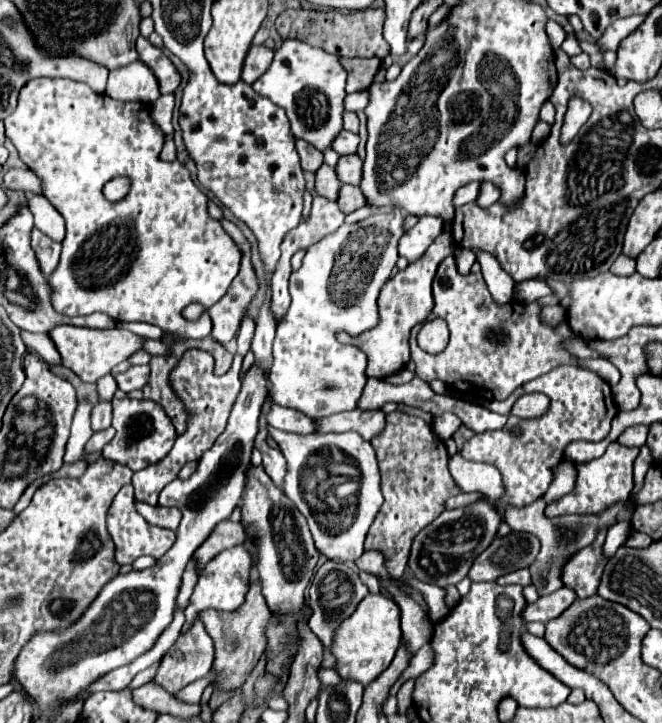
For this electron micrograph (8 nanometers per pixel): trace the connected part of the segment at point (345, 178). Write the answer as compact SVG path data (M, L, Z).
M346 155L340 157L338 165L336 165L336 173L340 177L342 183L350 183L350 185L360 185L362 181L362 159L358 155Z

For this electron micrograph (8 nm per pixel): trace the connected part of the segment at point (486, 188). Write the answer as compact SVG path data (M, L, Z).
M486 181L486 183L482 183L482 187L480 187L480 195L478 195L478 205L480 207L490 207L492 203L496 203L500 199L500 189L494 185L494 183L490 183L490 181Z

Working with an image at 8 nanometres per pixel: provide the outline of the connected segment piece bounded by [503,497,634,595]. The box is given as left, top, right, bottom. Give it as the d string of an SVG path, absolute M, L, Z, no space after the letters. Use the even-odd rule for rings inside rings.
M540 497L540 501L534 501L530 505L526 505L524 509L504 509L503 523L510 523L512 529L518 531L528 531L532 535L536 535L542 543L542 549L536 557L536 563L530 565L530 573L532 573L532 583L536 585L540 595L548 595L556 589L562 587L562 579L560 579L560 569L566 563L564 559L568 559L572 553L576 553L578 549L590 545L590 541L594 541L600 529L608 529L612 525L620 521L631 521L634 509L630 509L629 505L622 503L620 507L607 509L598 515L566 515L566 517L556 517L556 519L548 519L544 515L544 505L546 501Z

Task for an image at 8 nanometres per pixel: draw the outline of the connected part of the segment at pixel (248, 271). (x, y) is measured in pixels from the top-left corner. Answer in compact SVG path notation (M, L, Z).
M222 219L222 225L224 225L226 233L242 249L240 273L234 277L226 295L210 309L210 317L212 317L212 323L214 323L212 337L218 343L228 343L232 337L238 335L244 313L250 307L250 303L252 303L252 299L258 291L258 279L256 279L256 271L254 271L254 265L252 265L250 241L242 235L242 231L232 221Z

